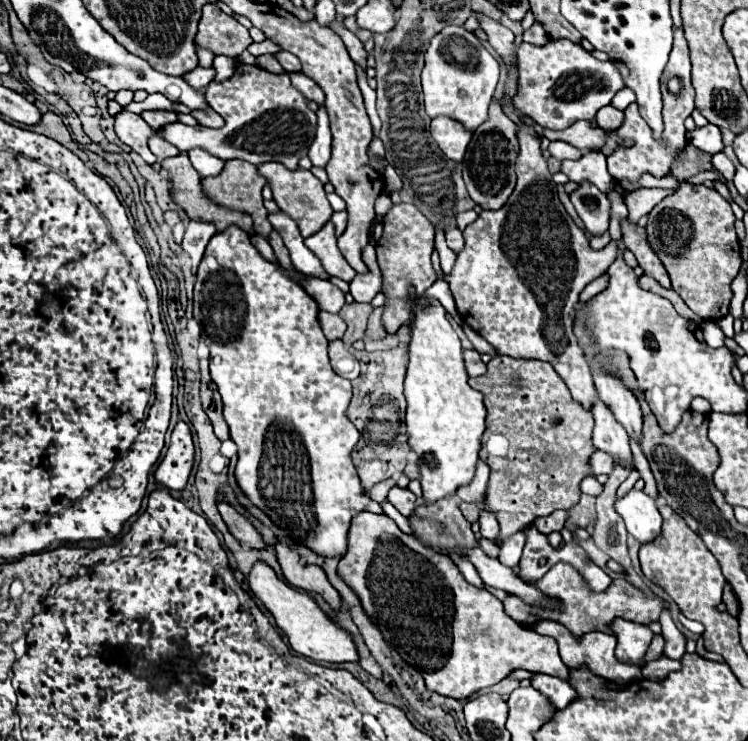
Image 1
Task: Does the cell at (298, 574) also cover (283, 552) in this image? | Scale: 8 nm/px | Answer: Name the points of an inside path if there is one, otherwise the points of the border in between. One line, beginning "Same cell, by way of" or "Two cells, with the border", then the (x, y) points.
Same cell, by way of (291, 563)

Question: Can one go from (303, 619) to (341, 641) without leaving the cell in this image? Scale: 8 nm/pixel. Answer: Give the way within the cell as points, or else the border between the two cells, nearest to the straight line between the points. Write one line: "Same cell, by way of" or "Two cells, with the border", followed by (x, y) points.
Same cell, by way of (322, 631)

